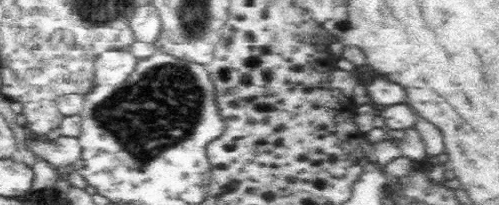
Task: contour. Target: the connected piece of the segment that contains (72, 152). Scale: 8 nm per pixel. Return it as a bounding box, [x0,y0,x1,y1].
[26,136,83,168]

